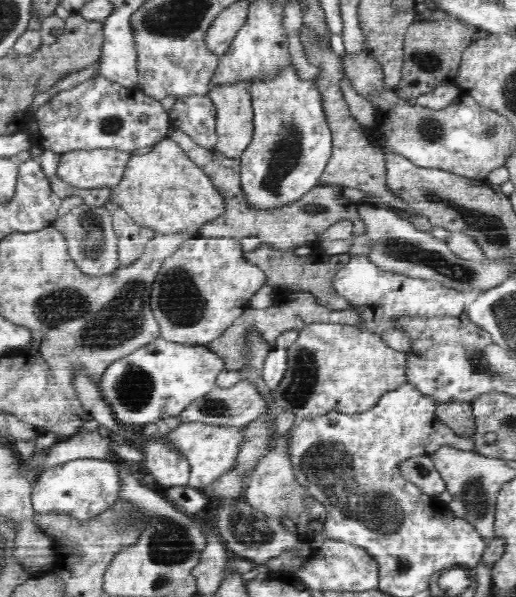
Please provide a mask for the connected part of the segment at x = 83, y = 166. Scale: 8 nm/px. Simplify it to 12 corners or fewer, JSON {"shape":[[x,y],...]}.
{"shape":[[62,153],[56,174],[78,189],[115,187],[130,154]]}

